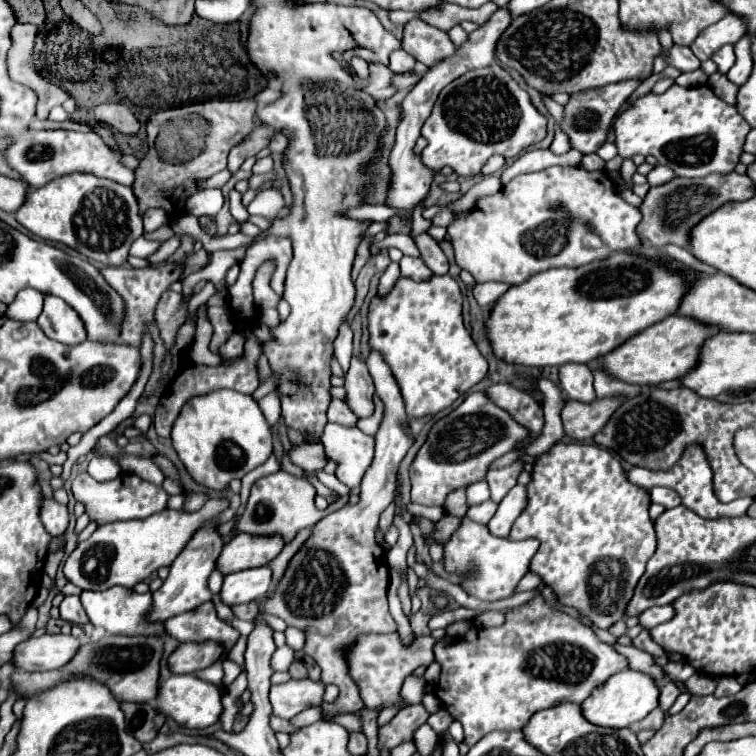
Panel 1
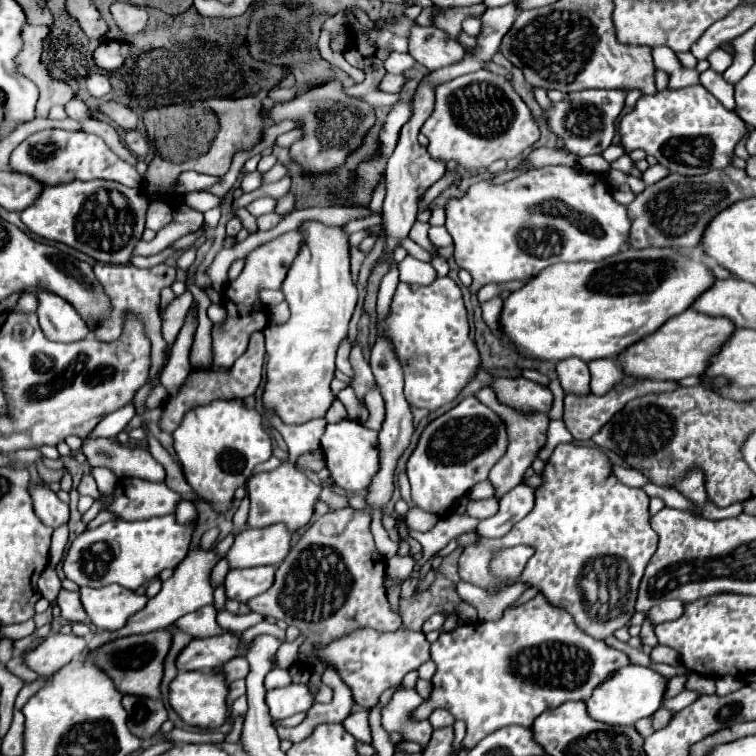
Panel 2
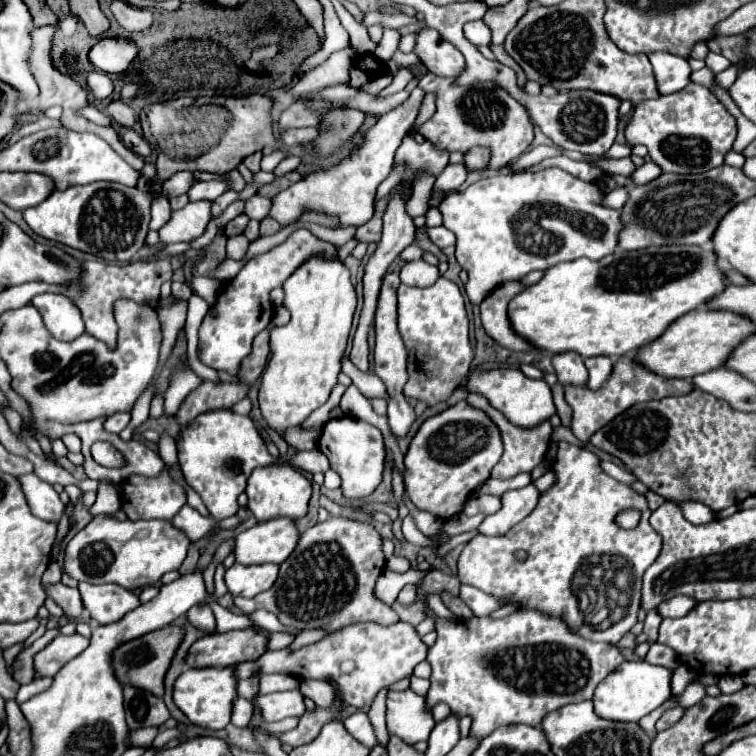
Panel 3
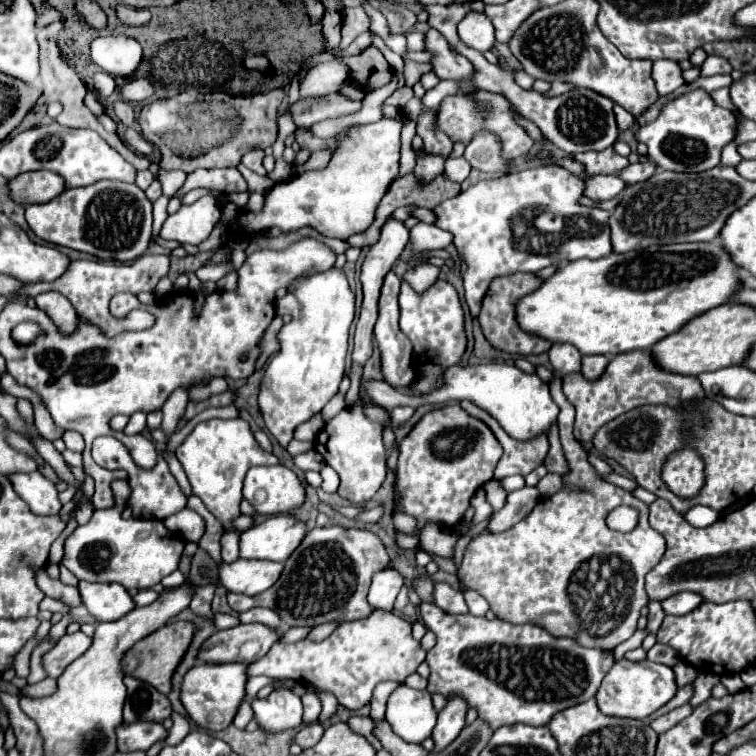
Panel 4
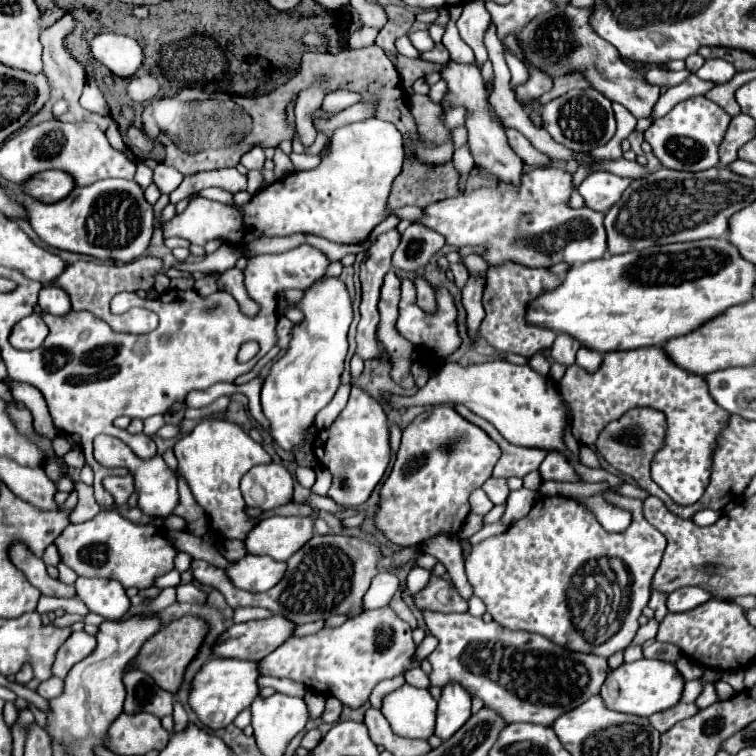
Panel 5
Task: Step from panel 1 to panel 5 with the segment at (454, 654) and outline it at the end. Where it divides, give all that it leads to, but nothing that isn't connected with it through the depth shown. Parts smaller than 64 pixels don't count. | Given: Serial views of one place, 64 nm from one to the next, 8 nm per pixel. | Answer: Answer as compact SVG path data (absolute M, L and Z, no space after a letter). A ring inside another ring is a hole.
M422 610L422 616L430 634L438 638L438 648L428 656L432 664L430 686L444 688L450 682L458 682L468 690L472 698L480 698L484 702L484 708L496 710L496 714L500 714L506 720L506 724L530 722L530 724L552 726L552 722L560 714L584 704L590 696L598 694L602 682L610 672L606 658L600 658L598 654L580 654L576 650L568 650L566 646L560 646L536 632L510 630L494 620L484 622L482 618L474 618L468 612L442 614L432 610Z

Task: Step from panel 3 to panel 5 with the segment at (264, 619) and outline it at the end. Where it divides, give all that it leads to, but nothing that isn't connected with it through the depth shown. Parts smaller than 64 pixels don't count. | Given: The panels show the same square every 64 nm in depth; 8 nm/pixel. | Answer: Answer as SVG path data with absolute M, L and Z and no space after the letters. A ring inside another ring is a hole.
M236 608L234 610L234 622L250 622L250 620L260 620L260 618L270 618L272 612L264 608Z

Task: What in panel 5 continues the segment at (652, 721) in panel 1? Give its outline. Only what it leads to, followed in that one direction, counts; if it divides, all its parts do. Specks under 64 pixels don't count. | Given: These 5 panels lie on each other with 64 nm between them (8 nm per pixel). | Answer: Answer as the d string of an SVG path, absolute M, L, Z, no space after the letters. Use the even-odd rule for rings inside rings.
M676 704L676 706L660 712L660 714L652 714L652 716L650 716L650 722L652 722L652 726L662 734L662 732L670 730L676 722L680 722L680 720L684 720L684 718L690 718L690 716L694 716L696 712L698 712L698 708L696 708L694 704Z

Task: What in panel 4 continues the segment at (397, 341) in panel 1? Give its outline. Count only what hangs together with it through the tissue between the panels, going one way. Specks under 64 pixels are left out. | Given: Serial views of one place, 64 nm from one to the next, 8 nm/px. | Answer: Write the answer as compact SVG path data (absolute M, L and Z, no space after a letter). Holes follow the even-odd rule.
M438 280L424 294L418 294L404 282L400 290L400 330L410 338L414 346L412 368L416 376L408 386L412 394L420 396L432 390L432 386L440 386L440 378L444 378L444 370L448 370L448 366L468 366L468 362L464 360L464 310L460 304L460 296L450 282Z

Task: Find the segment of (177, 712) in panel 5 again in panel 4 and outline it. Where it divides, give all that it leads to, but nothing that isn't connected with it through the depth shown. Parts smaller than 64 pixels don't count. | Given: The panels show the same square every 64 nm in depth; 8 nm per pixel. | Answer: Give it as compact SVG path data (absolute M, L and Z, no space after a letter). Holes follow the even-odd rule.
M176 712L172 714L172 720L174 720L174 726L172 726L170 732L168 732L166 744L176 746L176 744L180 744L180 740L190 732L190 724L188 724L188 720L186 720L184 716L178 716Z

